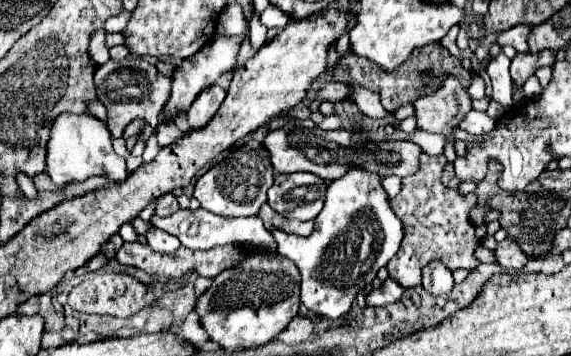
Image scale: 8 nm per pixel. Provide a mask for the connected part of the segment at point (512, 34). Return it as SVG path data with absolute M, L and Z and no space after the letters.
M520 25L520 27L512 27L504 33L498 35L498 45L504 47L504 45L512 45L518 53L528 53L528 33L530 33L530 27L528 25Z

